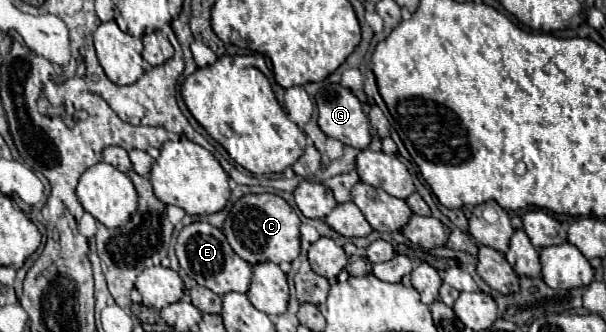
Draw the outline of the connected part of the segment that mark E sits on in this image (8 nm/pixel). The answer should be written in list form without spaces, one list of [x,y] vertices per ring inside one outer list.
[[[193,222],[189,226],[185,226],[179,232],[177,244],[175,244],[175,252],[179,258],[181,268],[201,286],[207,286],[209,290],[213,290],[215,294],[223,296],[227,292],[247,292],[249,284],[251,284],[251,266],[239,258],[233,248],[229,246],[225,234],[207,224],[207,222]]]

